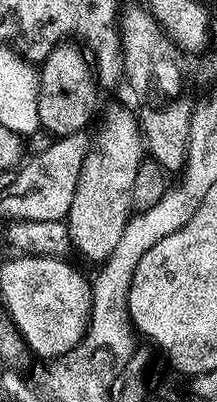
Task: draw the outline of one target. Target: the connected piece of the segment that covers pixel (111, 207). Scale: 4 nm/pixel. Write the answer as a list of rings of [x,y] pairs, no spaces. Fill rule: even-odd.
[[[124,108],[110,109],[96,136],[94,132],[88,157],[84,160],[78,186],[74,190],[74,202],[70,202],[66,217],[73,245],[88,259],[103,262],[114,246],[118,246],[118,238],[122,238],[122,230],[134,208],[132,187],[140,176],[140,163],[144,156],[146,160],[146,145],[139,119]]]

